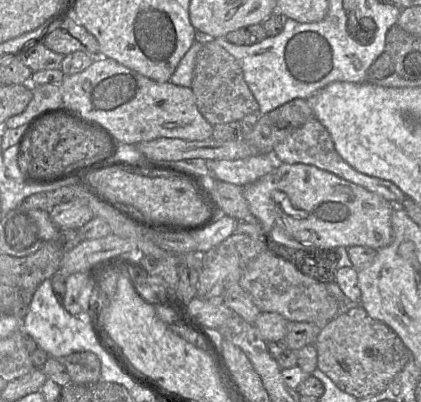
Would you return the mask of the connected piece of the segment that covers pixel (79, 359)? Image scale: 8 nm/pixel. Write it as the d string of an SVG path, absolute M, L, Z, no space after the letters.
M79 351L57 360L66 367L71 383L93 384L99 382L101 367L95 353Z

